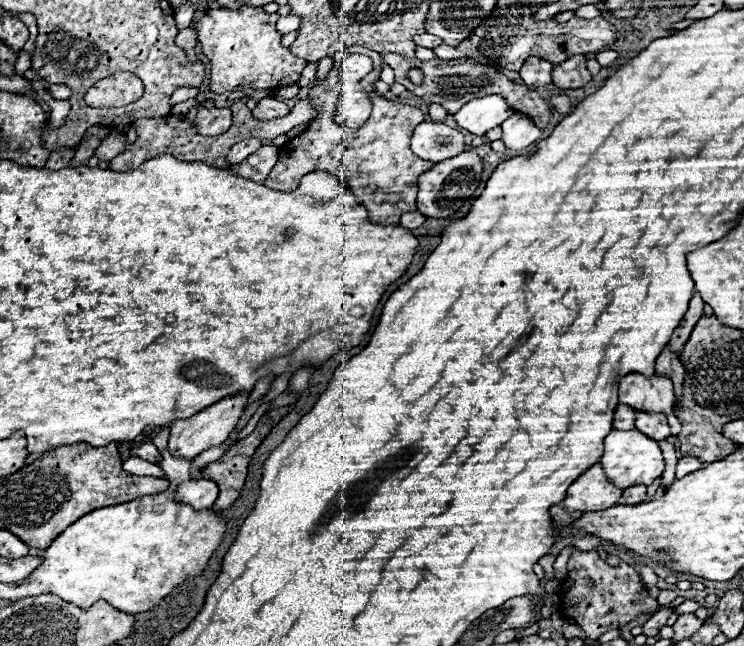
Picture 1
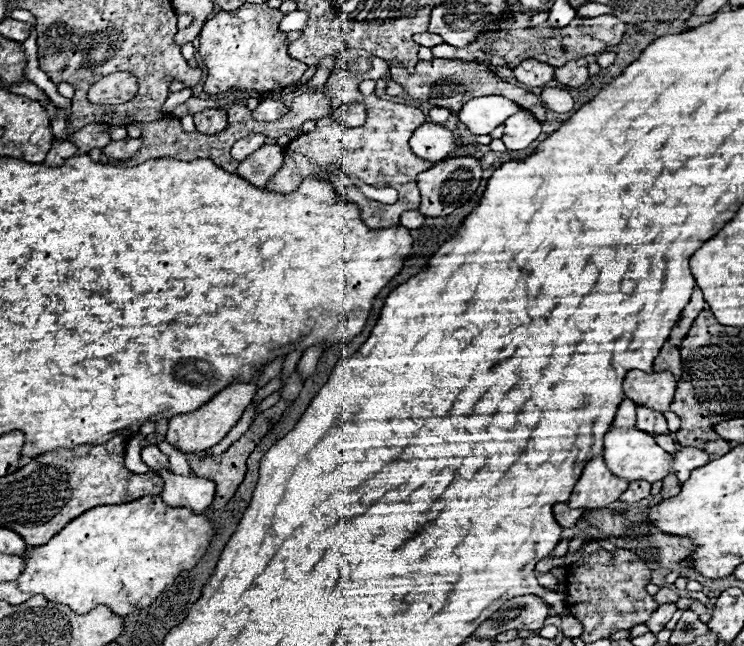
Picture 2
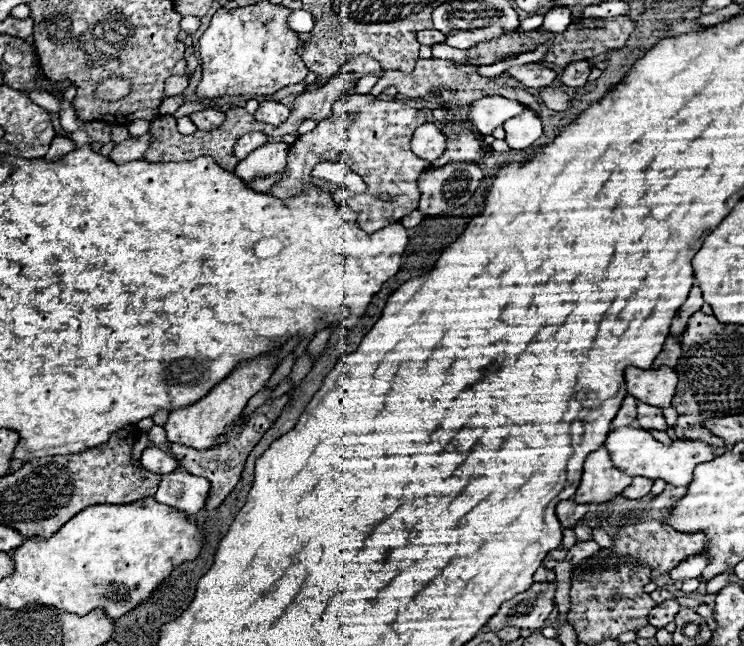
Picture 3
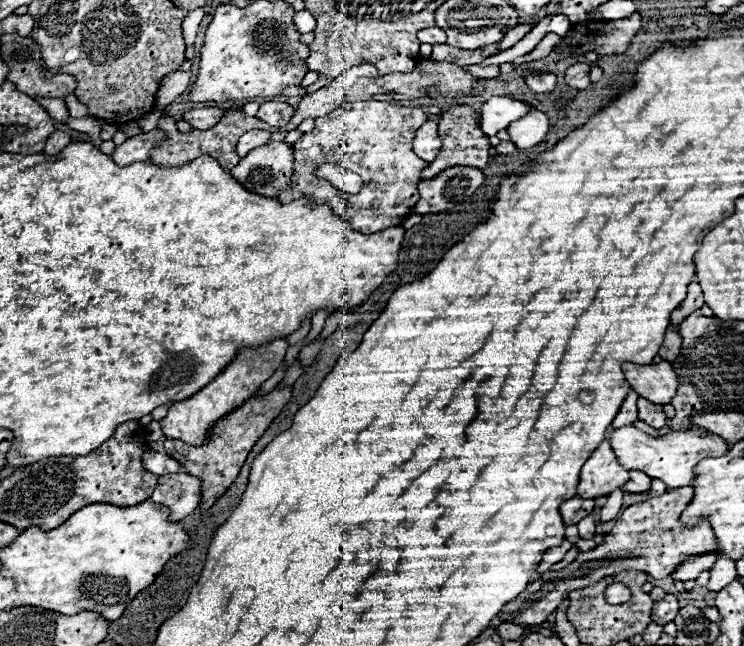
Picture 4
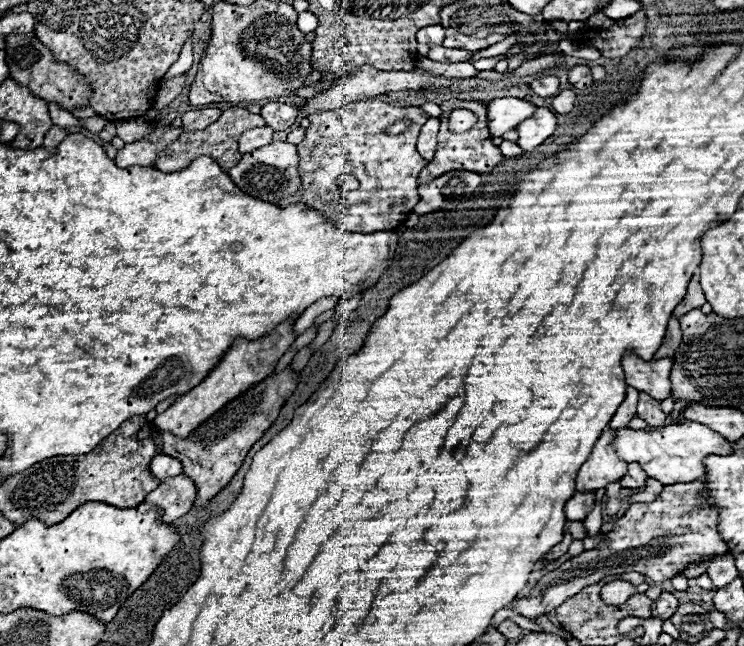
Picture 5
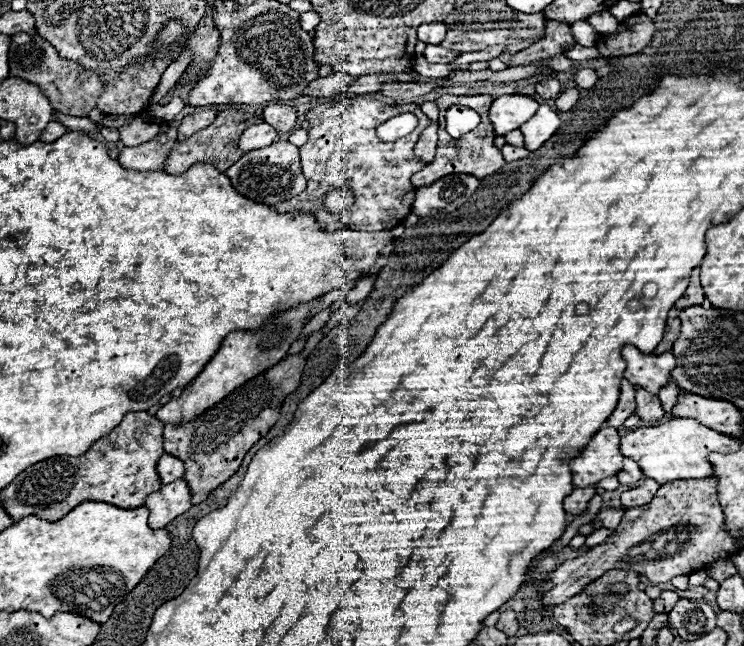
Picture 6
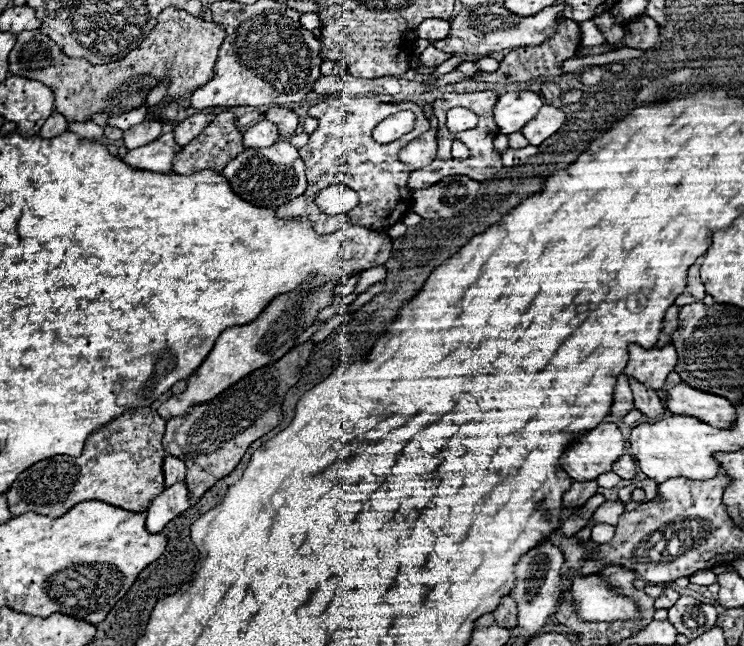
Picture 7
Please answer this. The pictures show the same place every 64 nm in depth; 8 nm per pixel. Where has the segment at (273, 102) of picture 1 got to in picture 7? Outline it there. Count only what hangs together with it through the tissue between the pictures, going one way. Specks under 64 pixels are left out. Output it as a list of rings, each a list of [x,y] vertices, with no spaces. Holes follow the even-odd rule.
[[[280,106],[270,108],[270,110],[266,112],[266,120],[274,122],[274,124],[278,126],[278,132],[280,132],[282,136],[292,136],[294,130],[296,130],[296,126],[298,126],[298,116],[296,116],[292,110],[280,108]]]

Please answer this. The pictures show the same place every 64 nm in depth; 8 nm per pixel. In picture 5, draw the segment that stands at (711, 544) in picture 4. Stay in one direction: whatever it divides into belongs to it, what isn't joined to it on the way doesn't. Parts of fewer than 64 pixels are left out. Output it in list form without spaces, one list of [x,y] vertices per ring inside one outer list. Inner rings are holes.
[[[686,482],[664,486],[662,494],[650,504],[630,504],[614,528],[604,534],[602,542],[594,550],[584,550],[580,556],[564,562],[560,568],[544,574],[528,594],[518,598],[514,612],[528,620],[536,620],[566,602],[572,594],[578,594],[584,586],[600,582],[604,576],[620,572],[640,572],[652,582],[664,582],[680,574],[688,564],[706,560],[710,556],[722,556],[728,552],[726,542],[720,540],[716,530],[718,512],[714,508],[698,508],[702,502],[704,482]]]

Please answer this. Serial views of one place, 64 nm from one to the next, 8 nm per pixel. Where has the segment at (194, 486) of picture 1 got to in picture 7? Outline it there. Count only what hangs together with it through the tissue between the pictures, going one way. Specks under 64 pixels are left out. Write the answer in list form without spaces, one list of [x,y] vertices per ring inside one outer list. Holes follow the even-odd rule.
[[[176,482],[174,486],[164,488],[164,492],[152,498],[148,506],[146,530],[152,534],[160,532],[172,518],[176,518],[188,508],[190,508],[190,502],[188,502],[188,490],[184,482]]]

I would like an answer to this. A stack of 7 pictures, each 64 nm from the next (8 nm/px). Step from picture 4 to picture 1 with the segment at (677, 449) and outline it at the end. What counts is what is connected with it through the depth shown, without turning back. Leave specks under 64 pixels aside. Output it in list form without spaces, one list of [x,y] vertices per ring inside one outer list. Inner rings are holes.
[[[612,430],[604,438],[604,454],[600,458],[600,464],[604,466],[606,478],[618,488],[628,488],[638,484],[648,486],[654,482],[654,478],[660,478],[660,474],[664,472],[664,458],[660,446],[638,430]],[[686,456],[686,458],[678,460],[678,466],[676,466],[676,478],[684,478],[686,474],[696,472],[698,468],[700,468],[700,460],[698,460],[698,458]]]

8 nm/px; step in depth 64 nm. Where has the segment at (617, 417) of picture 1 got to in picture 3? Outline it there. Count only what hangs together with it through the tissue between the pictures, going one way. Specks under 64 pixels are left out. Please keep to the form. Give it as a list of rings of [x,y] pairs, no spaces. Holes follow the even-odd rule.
[[[626,396],[622,402],[622,408],[618,410],[616,418],[612,420],[612,428],[622,428],[622,426],[632,426],[636,422],[636,398]]]

